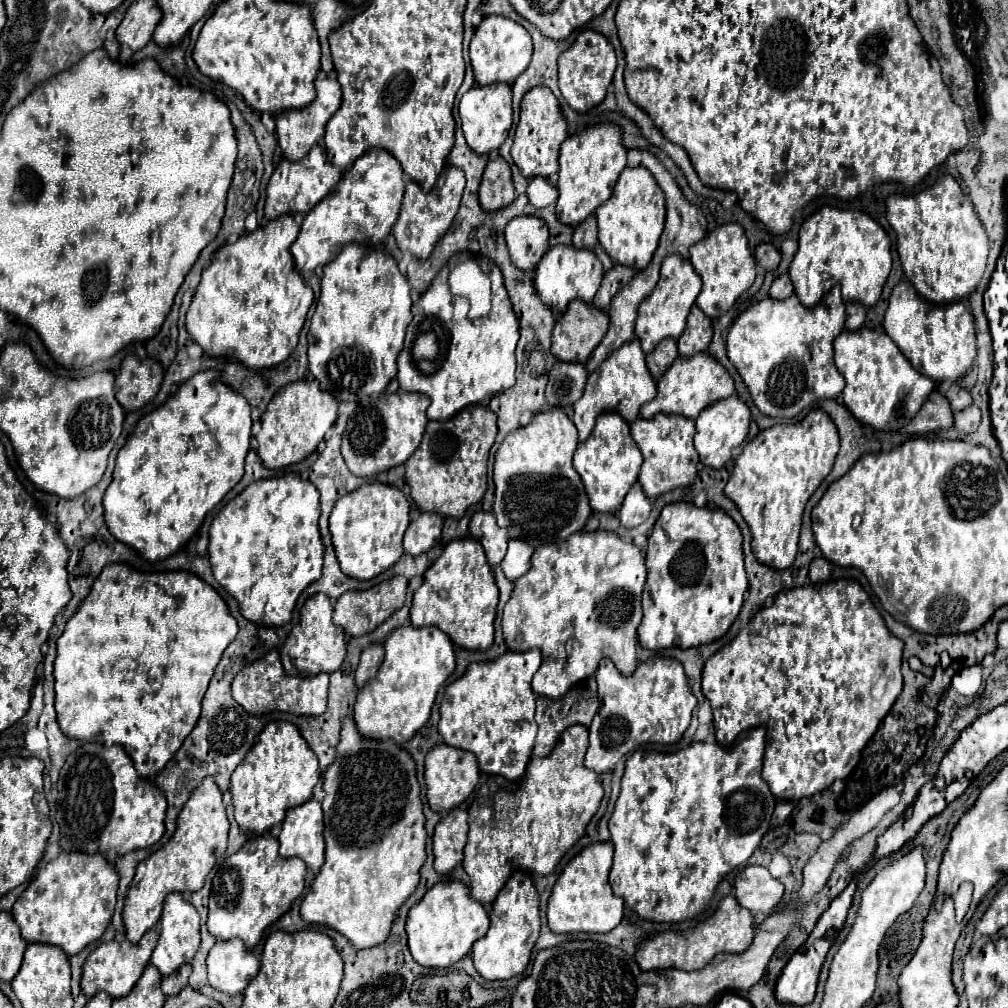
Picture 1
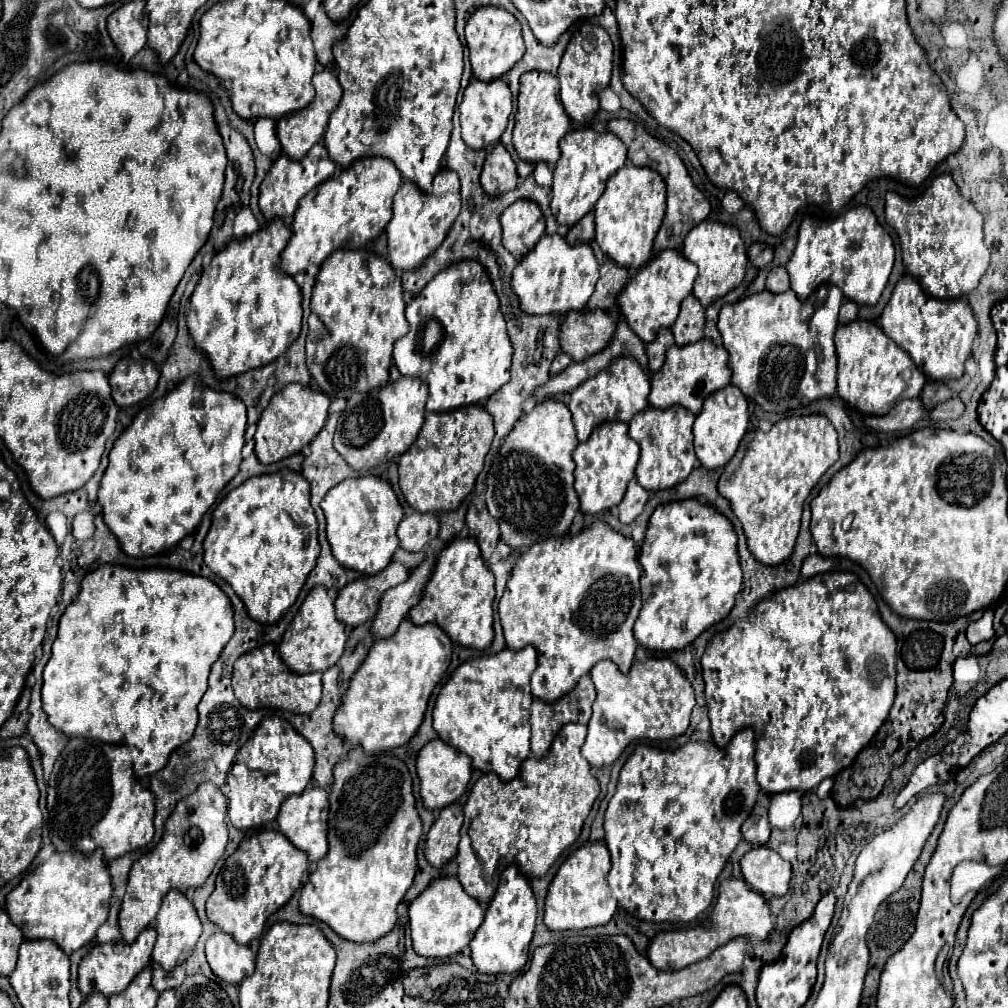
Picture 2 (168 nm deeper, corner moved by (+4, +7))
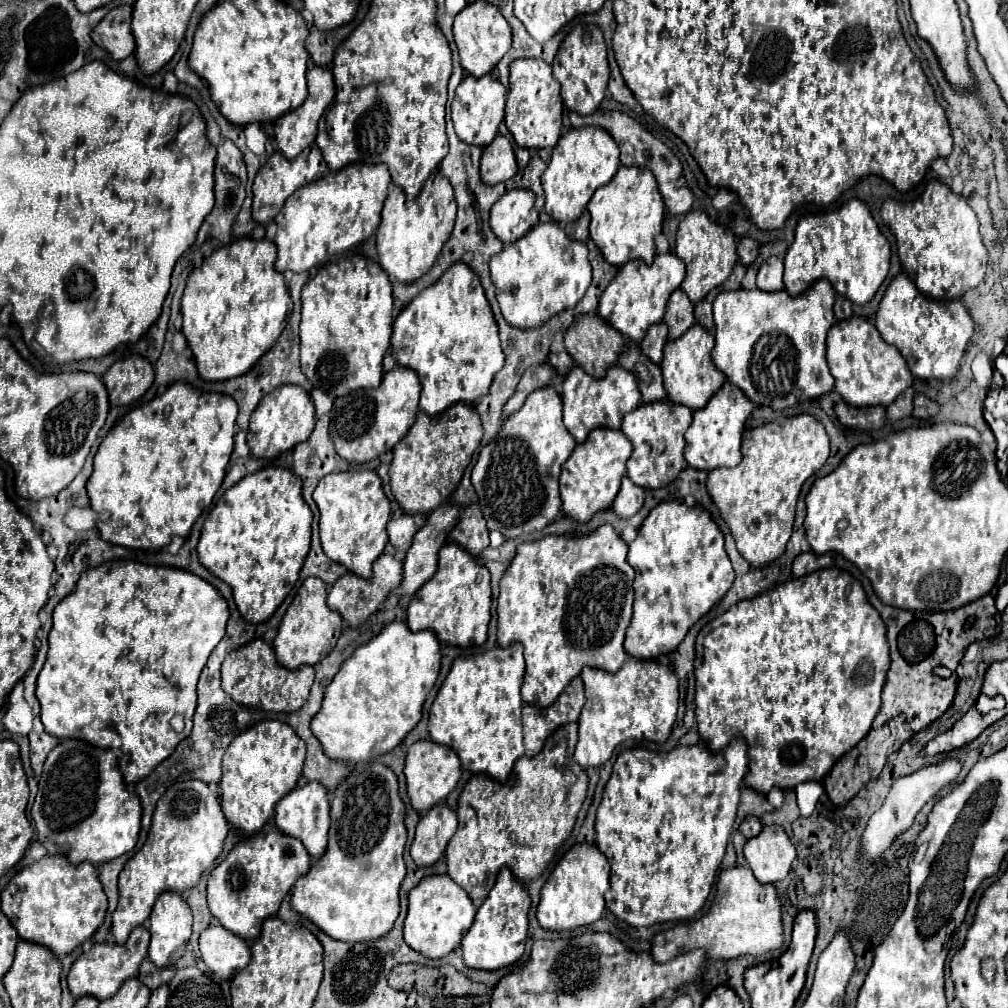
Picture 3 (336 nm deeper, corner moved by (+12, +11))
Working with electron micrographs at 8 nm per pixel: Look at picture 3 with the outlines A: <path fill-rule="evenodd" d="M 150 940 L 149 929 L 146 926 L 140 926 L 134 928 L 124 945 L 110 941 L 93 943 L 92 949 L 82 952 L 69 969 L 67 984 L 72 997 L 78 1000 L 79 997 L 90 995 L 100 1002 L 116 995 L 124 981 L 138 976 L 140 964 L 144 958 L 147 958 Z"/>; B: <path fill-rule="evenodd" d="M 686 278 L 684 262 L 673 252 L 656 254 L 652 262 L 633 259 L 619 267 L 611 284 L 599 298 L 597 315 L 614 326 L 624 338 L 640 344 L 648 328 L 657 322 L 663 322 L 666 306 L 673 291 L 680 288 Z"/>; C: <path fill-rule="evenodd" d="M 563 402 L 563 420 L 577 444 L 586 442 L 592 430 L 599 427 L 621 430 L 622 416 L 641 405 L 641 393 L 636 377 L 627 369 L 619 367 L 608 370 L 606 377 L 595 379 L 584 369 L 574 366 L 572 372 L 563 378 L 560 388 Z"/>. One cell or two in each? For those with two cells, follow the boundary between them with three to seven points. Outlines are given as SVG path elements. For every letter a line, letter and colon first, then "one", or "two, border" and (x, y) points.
A: one
B: one
C: one

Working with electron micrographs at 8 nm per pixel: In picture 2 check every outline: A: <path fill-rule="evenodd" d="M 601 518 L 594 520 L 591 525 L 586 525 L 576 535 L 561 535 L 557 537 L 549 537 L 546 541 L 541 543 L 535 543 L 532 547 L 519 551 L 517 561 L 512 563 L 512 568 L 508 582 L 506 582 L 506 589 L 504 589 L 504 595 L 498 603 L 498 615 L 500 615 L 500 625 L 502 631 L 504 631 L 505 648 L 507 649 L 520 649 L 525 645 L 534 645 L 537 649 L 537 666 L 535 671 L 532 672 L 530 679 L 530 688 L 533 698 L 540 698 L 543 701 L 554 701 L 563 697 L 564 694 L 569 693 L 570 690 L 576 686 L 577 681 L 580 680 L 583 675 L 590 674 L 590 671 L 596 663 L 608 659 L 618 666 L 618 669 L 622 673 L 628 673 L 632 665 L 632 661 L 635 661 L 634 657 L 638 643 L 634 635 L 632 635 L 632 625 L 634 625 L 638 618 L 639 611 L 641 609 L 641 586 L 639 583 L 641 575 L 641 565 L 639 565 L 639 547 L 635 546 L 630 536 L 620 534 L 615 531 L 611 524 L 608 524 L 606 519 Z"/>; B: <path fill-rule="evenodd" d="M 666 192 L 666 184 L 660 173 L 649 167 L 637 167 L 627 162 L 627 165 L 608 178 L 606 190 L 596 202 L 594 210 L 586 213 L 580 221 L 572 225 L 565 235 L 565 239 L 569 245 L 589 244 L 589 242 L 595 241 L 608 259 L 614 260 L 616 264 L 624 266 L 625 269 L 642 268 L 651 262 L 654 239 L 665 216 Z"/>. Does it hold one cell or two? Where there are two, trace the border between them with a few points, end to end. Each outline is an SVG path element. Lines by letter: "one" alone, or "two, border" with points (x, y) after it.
A: one
B: two, border (593, 211), (594, 226), (594, 240)

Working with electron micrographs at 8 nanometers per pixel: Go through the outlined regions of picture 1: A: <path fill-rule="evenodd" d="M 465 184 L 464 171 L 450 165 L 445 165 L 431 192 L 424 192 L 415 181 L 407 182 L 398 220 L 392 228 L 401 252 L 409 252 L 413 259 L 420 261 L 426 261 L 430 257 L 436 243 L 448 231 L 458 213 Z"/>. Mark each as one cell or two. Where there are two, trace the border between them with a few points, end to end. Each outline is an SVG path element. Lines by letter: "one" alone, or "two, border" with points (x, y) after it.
A: one

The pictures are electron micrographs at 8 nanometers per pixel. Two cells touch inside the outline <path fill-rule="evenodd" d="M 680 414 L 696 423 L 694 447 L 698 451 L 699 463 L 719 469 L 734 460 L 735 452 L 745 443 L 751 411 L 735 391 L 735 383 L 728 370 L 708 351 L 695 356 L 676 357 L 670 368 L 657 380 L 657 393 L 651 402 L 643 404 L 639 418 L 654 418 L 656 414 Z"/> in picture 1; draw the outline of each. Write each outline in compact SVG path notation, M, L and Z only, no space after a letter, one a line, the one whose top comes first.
M708 351L689 357L678 355L660 380L657 380L656 396L651 402L642 405L639 418L649 419L654 418L656 414L667 413L680 414L696 421L704 408L734 393L736 391L732 375Z
M737 393L728 398L723 398L719 402L710 404L704 411L700 412L696 418L696 430L693 438L694 447L698 451L699 463L713 469L719 469L727 465L728 461L734 460L735 452L745 443L748 436L748 426L751 423L751 411Z

